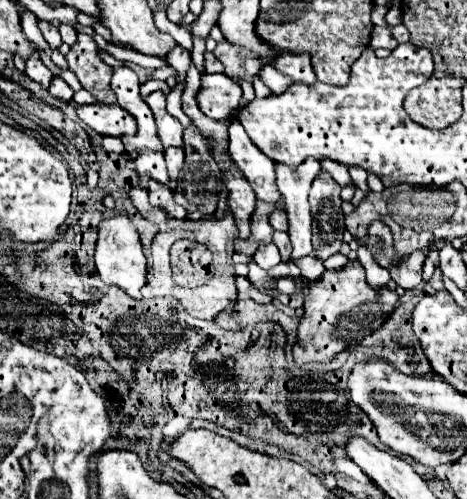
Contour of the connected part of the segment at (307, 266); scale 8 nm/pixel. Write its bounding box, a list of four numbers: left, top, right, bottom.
[295,256,325,282]

